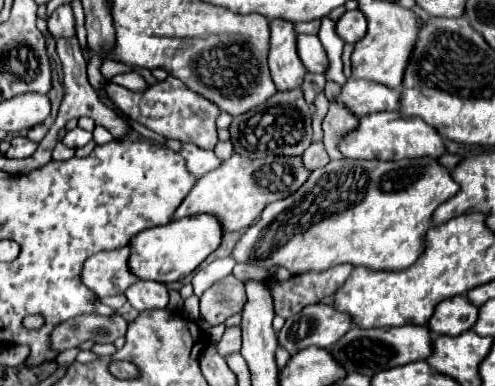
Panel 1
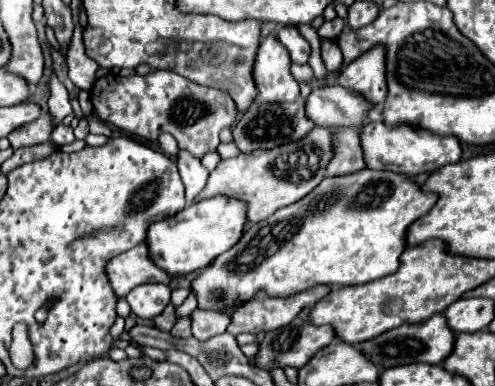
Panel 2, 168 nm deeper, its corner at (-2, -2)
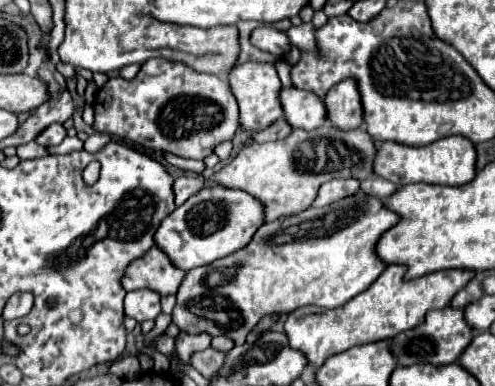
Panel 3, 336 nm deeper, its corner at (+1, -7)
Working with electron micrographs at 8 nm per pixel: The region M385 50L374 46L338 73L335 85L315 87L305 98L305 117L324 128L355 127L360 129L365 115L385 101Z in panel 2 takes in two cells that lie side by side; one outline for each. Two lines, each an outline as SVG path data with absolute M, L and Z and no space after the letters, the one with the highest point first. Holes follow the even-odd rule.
M374 46L338 73L336 83L365 98L373 106L385 101L385 50Z
M338 83L315 87L305 98L305 117L324 128L355 127L360 129L373 104Z

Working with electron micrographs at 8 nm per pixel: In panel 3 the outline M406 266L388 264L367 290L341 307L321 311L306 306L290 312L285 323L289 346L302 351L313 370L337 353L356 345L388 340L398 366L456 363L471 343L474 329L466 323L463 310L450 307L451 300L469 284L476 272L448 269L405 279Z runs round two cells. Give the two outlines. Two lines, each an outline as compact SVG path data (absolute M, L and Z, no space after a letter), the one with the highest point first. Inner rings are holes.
M388 264L380 277L367 290L341 307L321 311L317 307L313 309L306 306L290 312L284 325L290 348L302 351L308 366L314 370L329 356L356 345L390 341L399 333L420 325L428 311L450 306L453 296L472 281L476 272L466 269L448 269L428 273L416 279L405 279L405 274L406 266Z
M447 306L443 309L428 311L425 320L420 325L391 338L390 350L397 358L398 366L448 365L459 360L459 356L471 343L474 334L474 329L466 323L463 310Z

